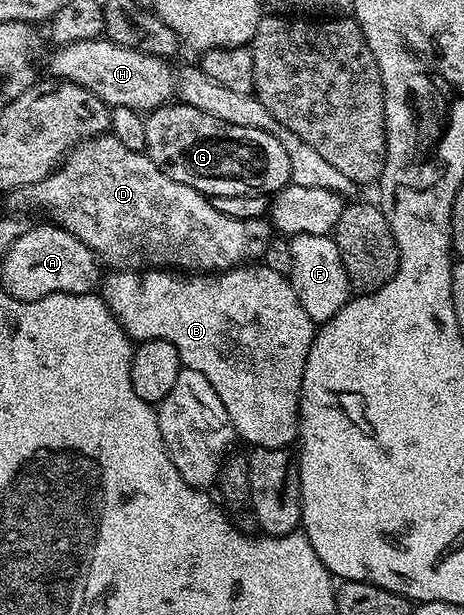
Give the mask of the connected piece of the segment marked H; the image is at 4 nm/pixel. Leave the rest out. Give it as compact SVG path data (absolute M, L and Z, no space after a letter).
M107 37L62 43L48 59L49 76L65 79L92 93L109 108L126 106L139 113L163 107L176 94L176 75L167 58L150 55L139 47L123 47Z

